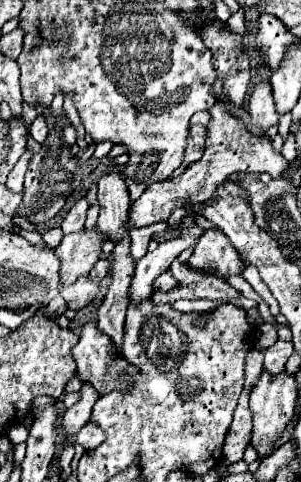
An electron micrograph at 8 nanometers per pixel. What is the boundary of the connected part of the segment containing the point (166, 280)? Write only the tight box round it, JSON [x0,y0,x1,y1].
[153,271,177,291]

